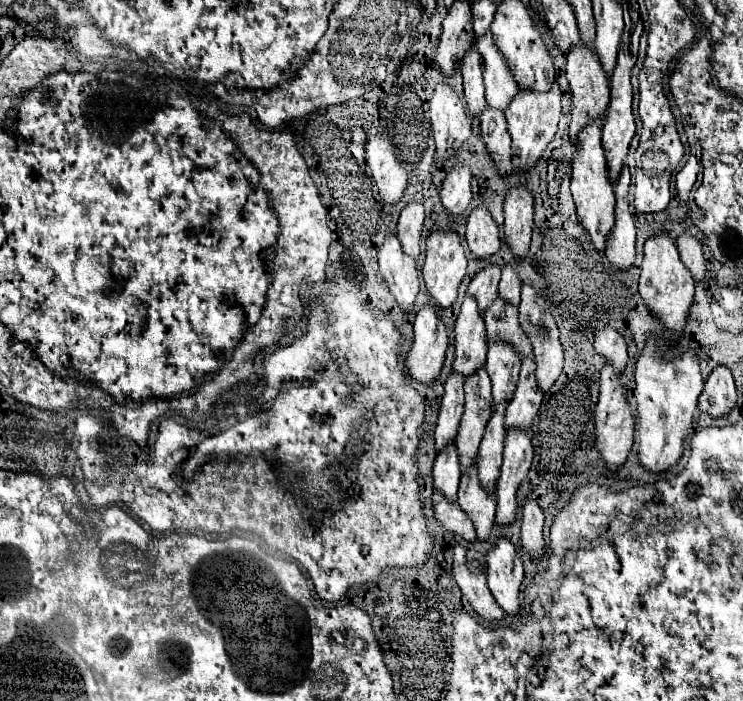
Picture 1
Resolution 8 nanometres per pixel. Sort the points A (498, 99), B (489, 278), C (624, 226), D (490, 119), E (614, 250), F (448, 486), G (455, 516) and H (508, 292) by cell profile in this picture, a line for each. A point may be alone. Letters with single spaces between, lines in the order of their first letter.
A
B
C E
D
F
G
H

